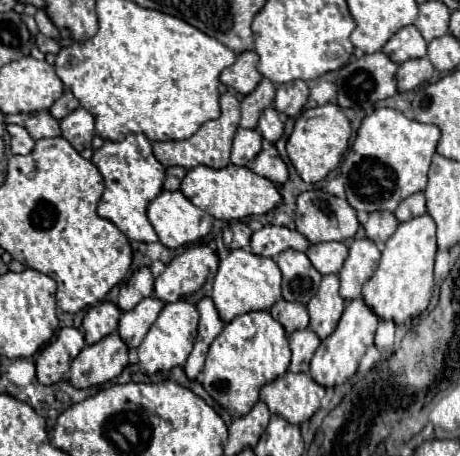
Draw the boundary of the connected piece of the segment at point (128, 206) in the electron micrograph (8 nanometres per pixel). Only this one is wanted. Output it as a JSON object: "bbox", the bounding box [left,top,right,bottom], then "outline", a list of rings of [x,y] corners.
{"bbox":[92,134,164,242],"outline":[[[128,134],[126,140],[122,140],[122,142],[104,142],[102,148],[94,150],[92,164],[100,170],[100,174],[104,178],[104,194],[102,194],[100,204],[98,204],[98,216],[102,216],[102,218],[110,220],[112,224],[116,224],[116,228],[128,240],[136,240],[136,242],[156,242],[158,236],[156,236],[154,228],[150,226],[150,222],[146,218],[146,206],[162,190],[162,184],[164,184],[164,166],[154,158],[150,140],[144,134]]]}

